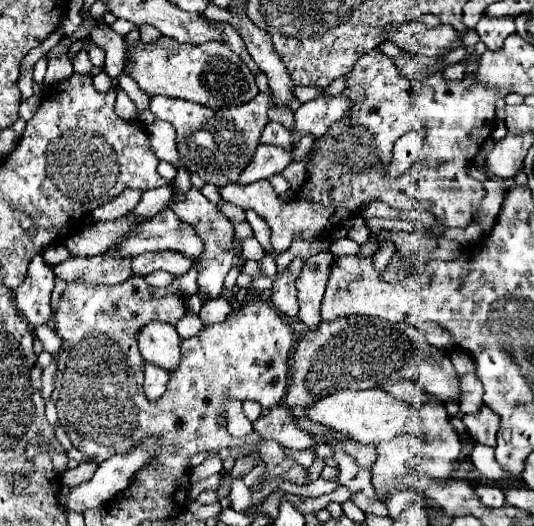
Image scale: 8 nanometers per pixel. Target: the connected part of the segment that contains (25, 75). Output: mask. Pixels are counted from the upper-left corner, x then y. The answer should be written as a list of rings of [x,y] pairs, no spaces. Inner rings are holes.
[[[56,30],[56,32],[52,32],[52,36],[48,36],[48,40],[44,40],[44,44],[40,44],[40,48],[34,48],[32,52],[28,52],[28,56],[24,56],[24,60],[20,64],[20,76],[18,76],[18,88],[20,88],[22,100],[28,100],[32,96],[32,68],[34,68],[34,64],[40,58],[44,58],[62,38],[64,38],[64,34],[60,30]]]

